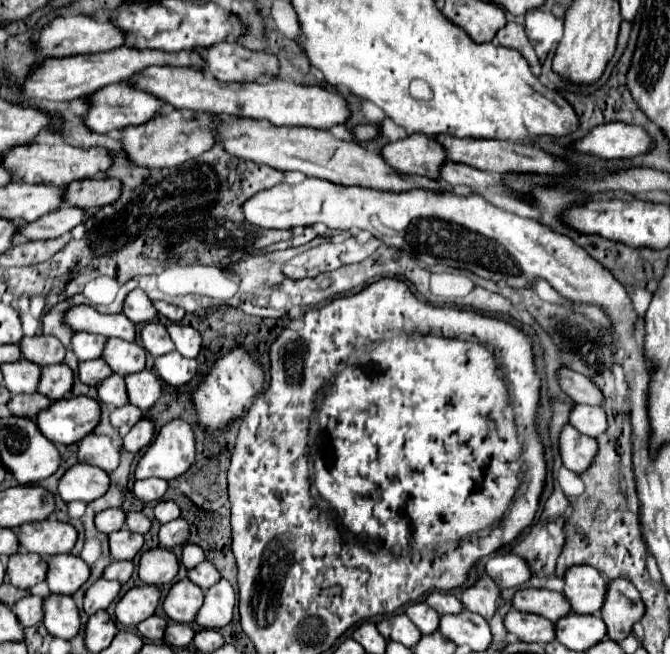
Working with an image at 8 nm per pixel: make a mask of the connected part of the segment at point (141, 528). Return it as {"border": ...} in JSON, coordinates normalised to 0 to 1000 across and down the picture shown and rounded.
{"border":[[[190,784],[187,787],[187,806],[201,815],[219,815],[225,806],[225,797],[213,784]]]}

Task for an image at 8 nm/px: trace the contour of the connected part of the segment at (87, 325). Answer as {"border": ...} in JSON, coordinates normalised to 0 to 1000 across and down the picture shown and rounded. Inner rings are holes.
{"border":[[[109,466],[94,479],[94,497],[106,506],[130,506],[154,515],[178,515],[187,521],[201,518],[201,497],[190,491],[184,479],[160,482],[148,479],[133,466]]]}

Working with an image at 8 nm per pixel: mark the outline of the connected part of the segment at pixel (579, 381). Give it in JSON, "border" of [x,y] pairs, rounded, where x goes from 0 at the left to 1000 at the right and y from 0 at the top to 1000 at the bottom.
{"border":[[[849,561],[831,564],[834,592],[858,613],[873,619],[897,619],[897,598],[867,570],[852,567]]]}

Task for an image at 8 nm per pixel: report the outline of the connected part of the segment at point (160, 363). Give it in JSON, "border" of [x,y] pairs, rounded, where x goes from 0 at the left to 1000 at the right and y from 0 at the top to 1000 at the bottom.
{"border":[[[255,537],[231,549],[231,564],[246,586],[273,589],[294,570],[294,552],[270,546],[264,537]]]}

